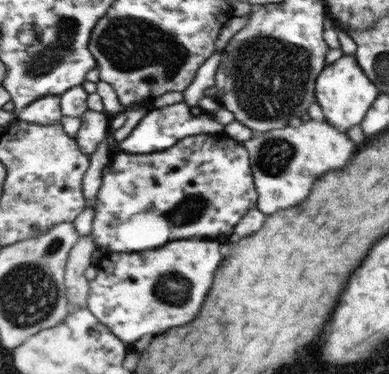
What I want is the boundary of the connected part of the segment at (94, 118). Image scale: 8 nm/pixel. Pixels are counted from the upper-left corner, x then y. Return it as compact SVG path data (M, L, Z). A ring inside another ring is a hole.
M89 110L82 118L82 126L76 136L81 149L88 156L93 156L99 145L107 139L109 129L111 127L111 119L107 117L107 113Z

